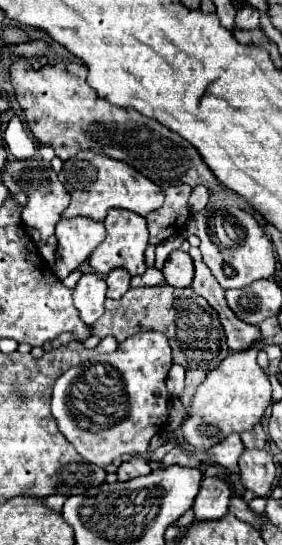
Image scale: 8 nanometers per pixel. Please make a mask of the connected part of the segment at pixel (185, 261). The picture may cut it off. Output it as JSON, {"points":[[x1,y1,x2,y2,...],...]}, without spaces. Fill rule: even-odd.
{"points":[[181,250,171,252,167,262,165,262,163,276,165,276,165,282,169,286,173,286,173,288,187,288,187,286,191,286,191,280,193,280,191,256,181,252]]}

